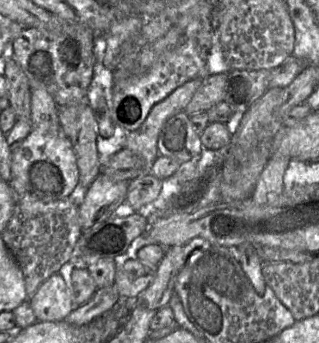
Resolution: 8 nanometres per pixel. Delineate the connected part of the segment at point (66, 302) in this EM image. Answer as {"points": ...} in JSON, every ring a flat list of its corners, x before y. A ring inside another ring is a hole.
{"points":[[59,273,44,280,29,300,37,320,41,322,64,320,75,309,71,291]]}

